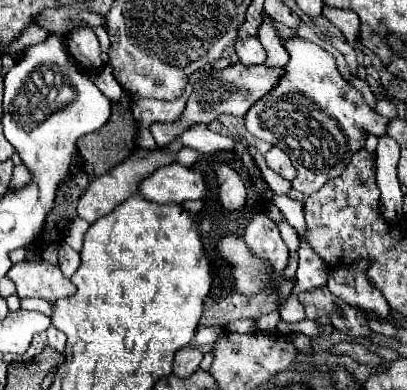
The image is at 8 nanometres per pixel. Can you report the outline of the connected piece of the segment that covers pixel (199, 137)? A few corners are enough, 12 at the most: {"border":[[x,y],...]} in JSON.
{"border":[[196,124],[180,138],[200,154],[234,150],[234,140]]}

